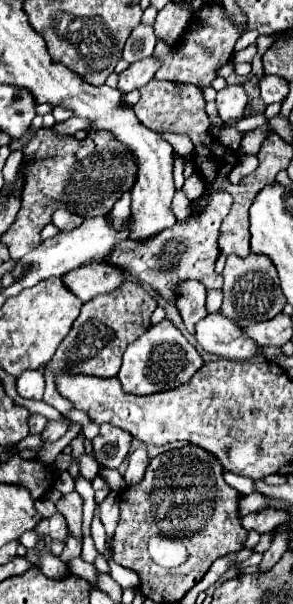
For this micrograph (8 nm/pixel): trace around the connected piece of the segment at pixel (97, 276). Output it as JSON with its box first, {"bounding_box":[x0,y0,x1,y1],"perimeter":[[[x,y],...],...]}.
{"bounding_box":[62,265,126,303],"perimeter":[[[88,265],[88,269],[76,269],[76,273],[68,273],[62,277],[64,285],[76,293],[84,303],[94,299],[96,295],[108,295],[122,287],[126,281],[124,271],[116,265]]]}

